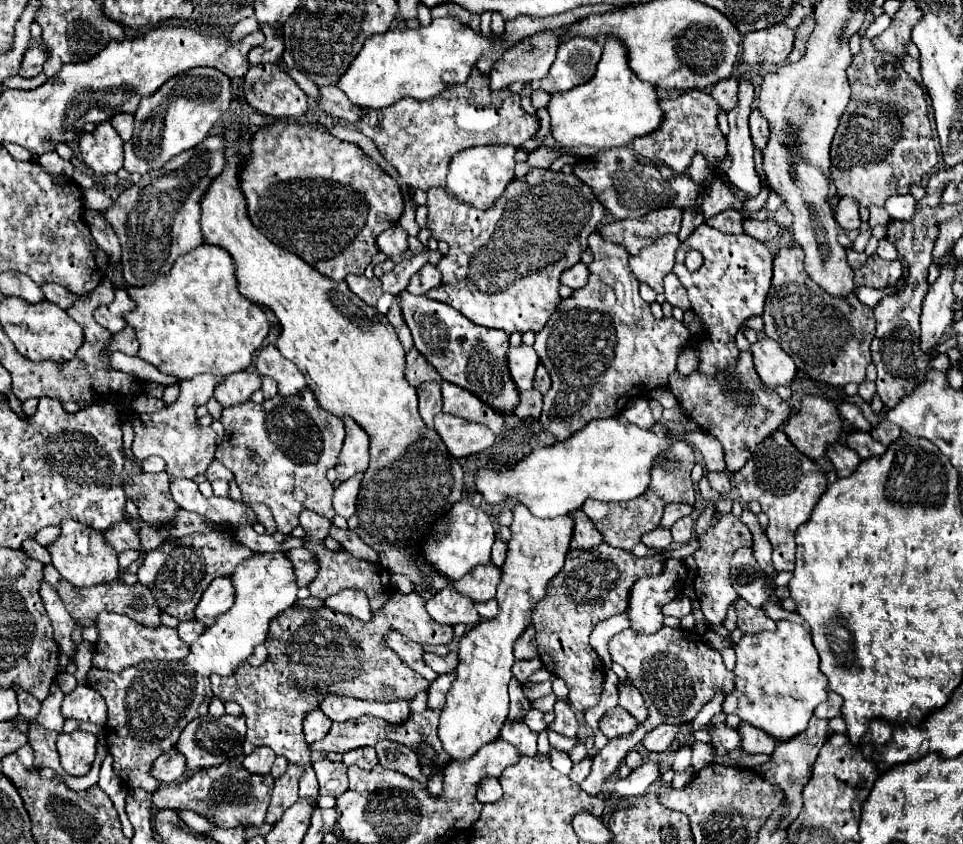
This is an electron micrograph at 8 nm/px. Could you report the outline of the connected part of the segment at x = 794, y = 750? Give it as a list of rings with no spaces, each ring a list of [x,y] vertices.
[[[812,717],[810,723],[808,723],[808,729],[802,731],[798,737],[794,737],[792,741],[786,741],[786,743],[778,743],[770,761],[764,763],[758,773],[762,777],[766,777],[768,783],[772,785],[778,785],[778,789],[784,793],[784,803],[788,805],[788,813],[784,813],[780,817],[780,827],[788,827],[792,821],[796,821],[800,809],[802,809],[802,789],[804,785],[810,781],[810,775],[812,775],[812,767],[814,767],[814,761],[818,757],[818,751],[820,747],[826,743],[828,739],[828,721],[826,719],[818,719],[818,717]]]

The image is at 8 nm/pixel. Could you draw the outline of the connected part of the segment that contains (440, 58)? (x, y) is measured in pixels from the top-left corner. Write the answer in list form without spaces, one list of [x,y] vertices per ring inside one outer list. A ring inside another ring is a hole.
[[[454,17],[434,19],[428,27],[418,29],[388,29],[366,39],[336,87],[346,93],[352,105],[368,109],[384,109],[404,97],[426,101],[448,85],[464,83],[478,57],[498,41],[460,25]]]

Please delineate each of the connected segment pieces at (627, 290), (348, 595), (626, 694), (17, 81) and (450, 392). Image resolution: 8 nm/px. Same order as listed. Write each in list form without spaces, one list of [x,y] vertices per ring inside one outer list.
[[[592,233],[588,237],[588,247],[594,253],[594,261],[588,265],[590,279],[586,287],[574,291],[570,299],[562,299],[562,303],[548,319],[546,327],[536,333],[534,341],[540,363],[552,377],[552,387],[544,395],[540,423],[556,437],[556,441],[568,439],[572,433],[580,431],[594,419],[616,417],[630,395],[648,393],[658,385],[666,385],[668,375],[676,369],[676,359],[682,345],[690,339],[690,331],[682,321],[676,321],[674,317],[654,319],[648,303],[638,295],[640,283],[628,269],[628,251],[620,249],[620,245],[604,241],[600,233]]]
[[[346,589],[344,593],[336,593],[336,595],[328,597],[324,601],[324,605],[326,607],[332,607],[332,609],[336,609],[340,613],[354,615],[360,621],[370,621],[372,619],[368,597],[360,589]]]
[[[622,681],[622,683],[618,685],[618,693],[620,693],[618,705],[620,705],[622,709],[626,709],[638,723],[644,721],[646,709],[644,709],[644,701],[642,701],[640,693],[638,693],[632,685],[628,685],[628,681],[626,681],[626,683]]]
[[[42,73],[32,77],[32,79],[22,79],[20,75],[16,75],[16,77],[10,77],[2,83],[2,87],[6,87],[6,89],[36,89],[40,85],[44,85],[44,75]]]
[[[442,381],[442,401],[444,413],[462,417],[466,421],[474,421],[492,429],[494,435],[500,435],[504,429],[504,413],[492,409],[484,401],[480,401],[474,393],[460,389],[458,385],[450,385]]]

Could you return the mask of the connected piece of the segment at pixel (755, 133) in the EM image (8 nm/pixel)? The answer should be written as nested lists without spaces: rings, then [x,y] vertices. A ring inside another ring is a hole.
[[[752,111],[750,115],[750,133],[752,133],[752,141],[758,149],[762,149],[768,143],[770,131],[768,131],[768,121],[760,111]]]

